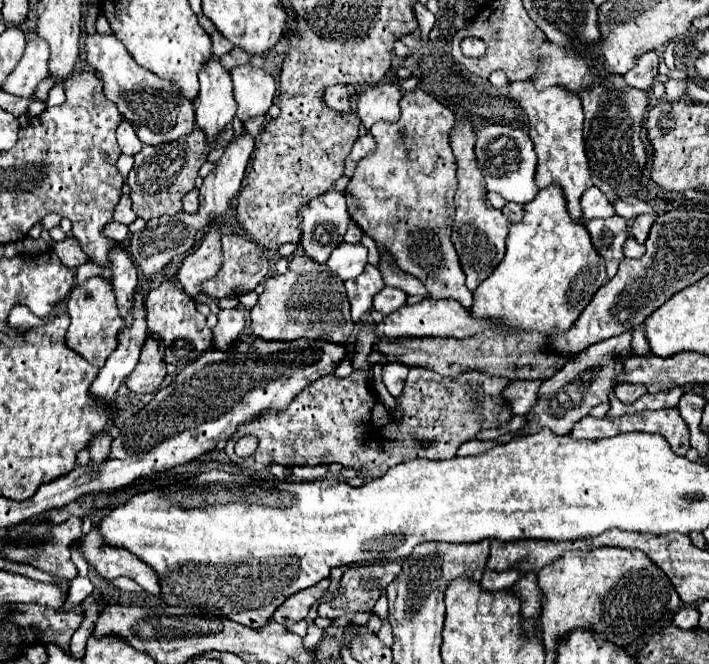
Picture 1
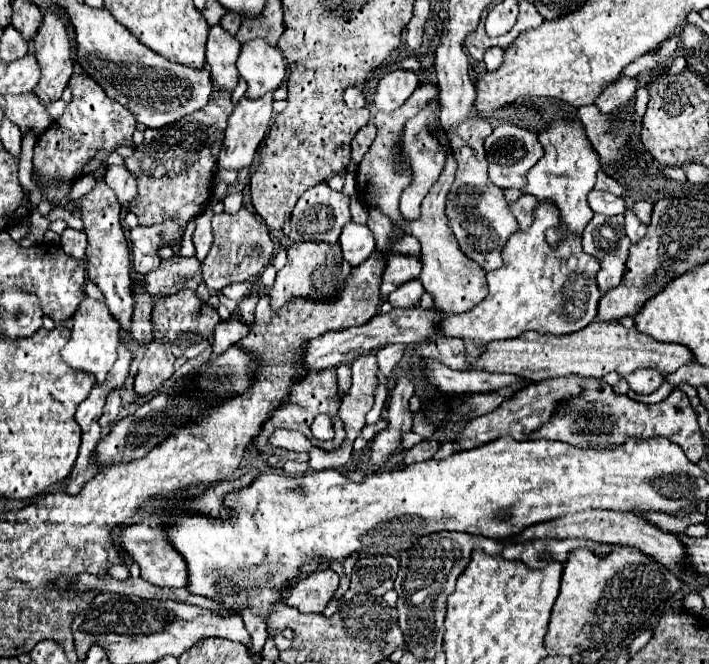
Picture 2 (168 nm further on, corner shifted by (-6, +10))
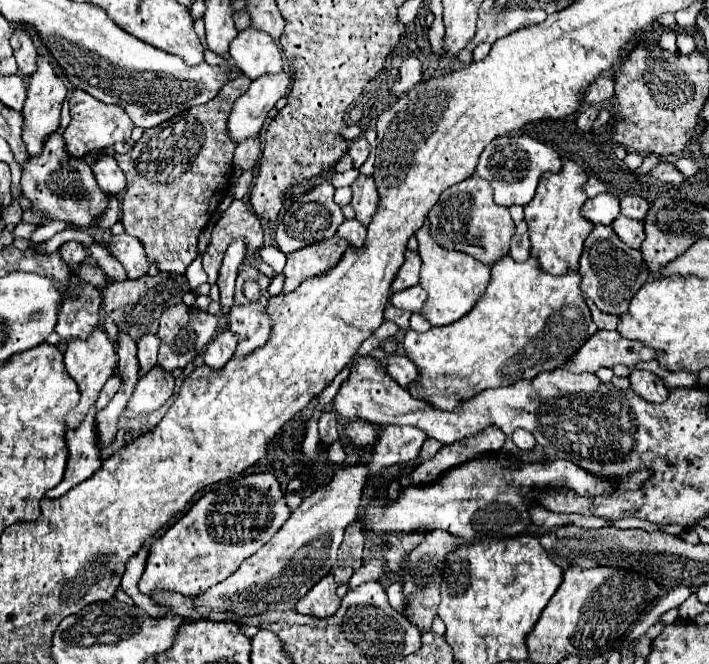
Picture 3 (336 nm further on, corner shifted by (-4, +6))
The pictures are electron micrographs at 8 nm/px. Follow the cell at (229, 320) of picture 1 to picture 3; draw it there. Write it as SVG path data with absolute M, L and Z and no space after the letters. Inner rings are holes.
M231 330L221 332L219 336L215 336L205 350L205 364L211 368L221 368L227 364L227 360L233 356L237 346L237 338L235 334L231 334Z

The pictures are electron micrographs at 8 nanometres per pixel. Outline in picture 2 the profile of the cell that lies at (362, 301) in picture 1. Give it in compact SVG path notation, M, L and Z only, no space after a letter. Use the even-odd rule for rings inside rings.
M389 254L387 268L383 272L383 282L381 282L381 296L385 298L393 290L397 290L401 284L413 278L419 278L419 272L421 272L421 260L417 256Z

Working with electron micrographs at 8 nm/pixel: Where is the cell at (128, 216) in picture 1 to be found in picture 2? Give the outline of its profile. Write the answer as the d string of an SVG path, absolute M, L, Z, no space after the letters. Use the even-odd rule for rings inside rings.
M107 166L105 182L117 194L121 206L127 206L137 194L135 176L125 166Z

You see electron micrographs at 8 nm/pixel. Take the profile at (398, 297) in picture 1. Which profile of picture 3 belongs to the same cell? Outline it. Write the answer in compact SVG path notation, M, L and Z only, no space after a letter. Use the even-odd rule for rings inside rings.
M417 284L417 286L411 286L407 290L395 292L391 296L391 304L395 308L403 308L403 310L409 310L409 312L419 312L425 304L425 290Z

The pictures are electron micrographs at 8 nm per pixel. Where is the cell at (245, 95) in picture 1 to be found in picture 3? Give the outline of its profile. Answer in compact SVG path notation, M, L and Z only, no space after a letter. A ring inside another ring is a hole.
M253 28L237 34L229 54L239 70L251 80L257 80L263 74L279 74L283 70L281 48L269 34Z

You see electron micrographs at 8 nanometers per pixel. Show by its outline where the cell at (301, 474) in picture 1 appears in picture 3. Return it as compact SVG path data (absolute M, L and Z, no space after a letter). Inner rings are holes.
M339 440L333 442L333 446L329 446L329 450L327 450L327 460L329 460L331 464L343 464L345 458L347 458L345 446L343 446Z

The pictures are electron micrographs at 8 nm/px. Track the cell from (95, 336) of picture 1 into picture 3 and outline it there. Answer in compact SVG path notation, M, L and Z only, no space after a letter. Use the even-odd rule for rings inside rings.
M95 326L95 330L91 332L91 338L73 338L65 344L65 368L67 368L67 374L77 382L79 386L79 392L81 392L81 400L79 404L67 414L65 418L65 426L67 428L75 428L83 422L87 410L95 404L95 400L99 398L99 392L103 388L103 384L115 374L117 370L117 352L115 352L115 346L113 342L109 340L107 332L101 328L101 326Z

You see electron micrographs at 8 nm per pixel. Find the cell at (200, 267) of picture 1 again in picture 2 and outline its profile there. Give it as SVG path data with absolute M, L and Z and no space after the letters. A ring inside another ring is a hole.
M173 256L169 260L163 260L155 270L147 272L139 282L131 284L131 292L143 290L147 292L153 300L177 294L179 290L197 290L201 284L201 270L199 270L199 260L195 256L183 258L183 256Z

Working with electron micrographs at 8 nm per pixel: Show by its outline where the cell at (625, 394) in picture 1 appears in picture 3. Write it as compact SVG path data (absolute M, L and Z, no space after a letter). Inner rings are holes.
M633 370L631 376L631 390L635 394L639 394L643 400L647 402L665 402L667 400L667 394L669 390L665 388L663 380L659 376L655 376L653 372L647 372L647 370Z

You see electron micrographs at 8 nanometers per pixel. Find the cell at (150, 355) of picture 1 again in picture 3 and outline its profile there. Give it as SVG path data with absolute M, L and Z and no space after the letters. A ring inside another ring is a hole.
M155 364L149 372L141 374L127 408L131 408L137 414L149 414L157 410L173 394L173 384L175 382L173 382L171 372Z

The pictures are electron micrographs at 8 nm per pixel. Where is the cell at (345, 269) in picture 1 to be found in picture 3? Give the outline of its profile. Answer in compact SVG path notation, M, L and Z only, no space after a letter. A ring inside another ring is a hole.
M345 220L337 230L337 236L345 238L349 242L349 246L353 246L357 250L365 244L365 234L367 234L367 228L357 220Z

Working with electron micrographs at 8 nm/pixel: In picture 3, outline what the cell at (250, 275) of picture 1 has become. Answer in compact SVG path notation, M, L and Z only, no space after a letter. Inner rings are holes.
M233 200L231 206L221 212L221 218L211 230L211 242L203 254L203 268L209 276L209 284L217 282L219 266L223 264L223 254L235 238L243 238L249 260L253 260L263 248L261 220L247 208L243 200Z

